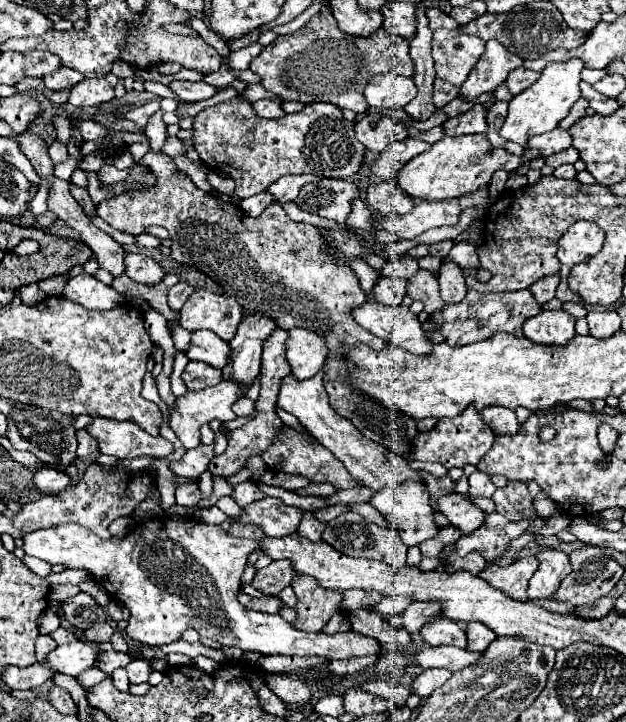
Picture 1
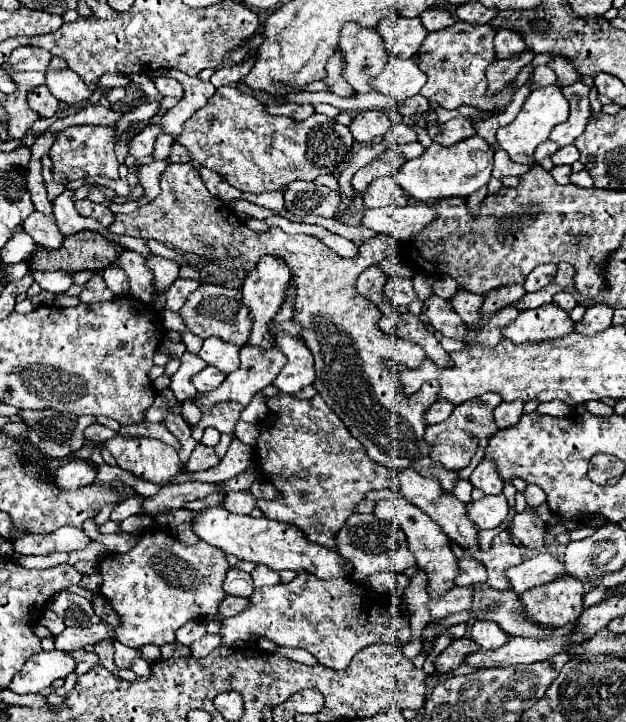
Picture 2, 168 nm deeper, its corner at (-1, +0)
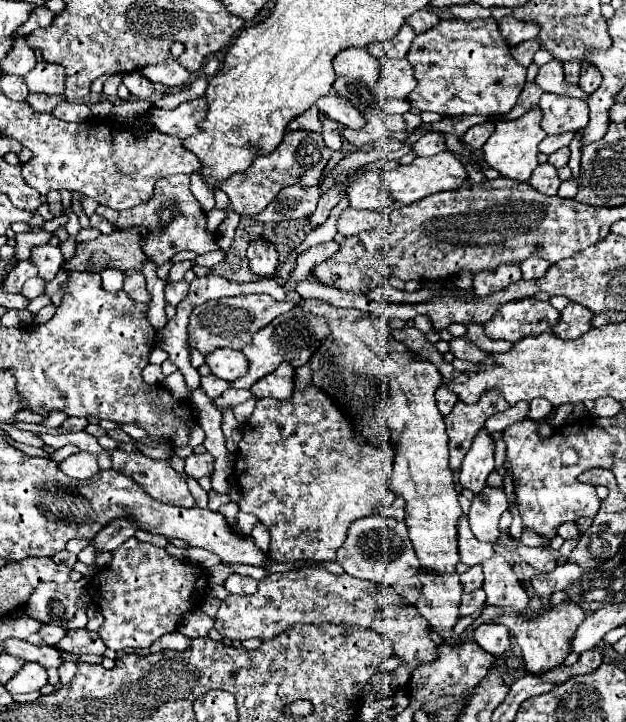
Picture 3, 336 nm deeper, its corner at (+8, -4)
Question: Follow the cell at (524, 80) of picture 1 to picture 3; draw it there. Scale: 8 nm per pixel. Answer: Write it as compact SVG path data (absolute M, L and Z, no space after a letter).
M550 61L538 69L536 75L536 85L542 87L548 93L558 93L558 95L568 95L568 97L578 97L578 99L588 99L584 91L580 91L576 85L568 85L564 81L564 71L558 61Z

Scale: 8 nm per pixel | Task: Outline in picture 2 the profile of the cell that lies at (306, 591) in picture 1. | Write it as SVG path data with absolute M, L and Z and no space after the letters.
M299 571L295 579L289 583L277 583L273 587L255 589L249 595L249 605L241 613L223 621L221 635L223 635L225 647L231 647L239 639L249 641L253 637L261 637L261 639L271 639L279 647L307 649L325 667L345 669L345 665L349 665L353 655L361 651L365 645L371 645L371 643L405 645L411 641L409 619L401 613L399 605L401 605L401 597L395 591L381 595L381 593L375 593L373 589L367 589L367 585L363 583L355 583L351 577L337 577L337 579L325 581L325 579L317 579L311 573Z

